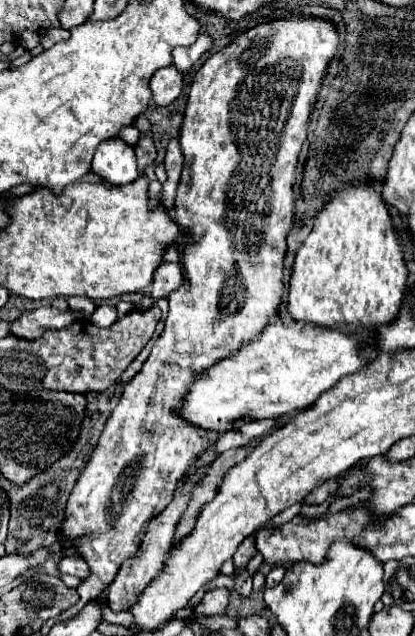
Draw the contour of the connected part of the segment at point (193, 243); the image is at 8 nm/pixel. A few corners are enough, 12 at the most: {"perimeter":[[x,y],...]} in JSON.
{"perimeter":[[240,34],[194,74],[186,284],[66,502],[92,576],[210,446],[174,414],[284,290],[292,186],[338,42]]}

